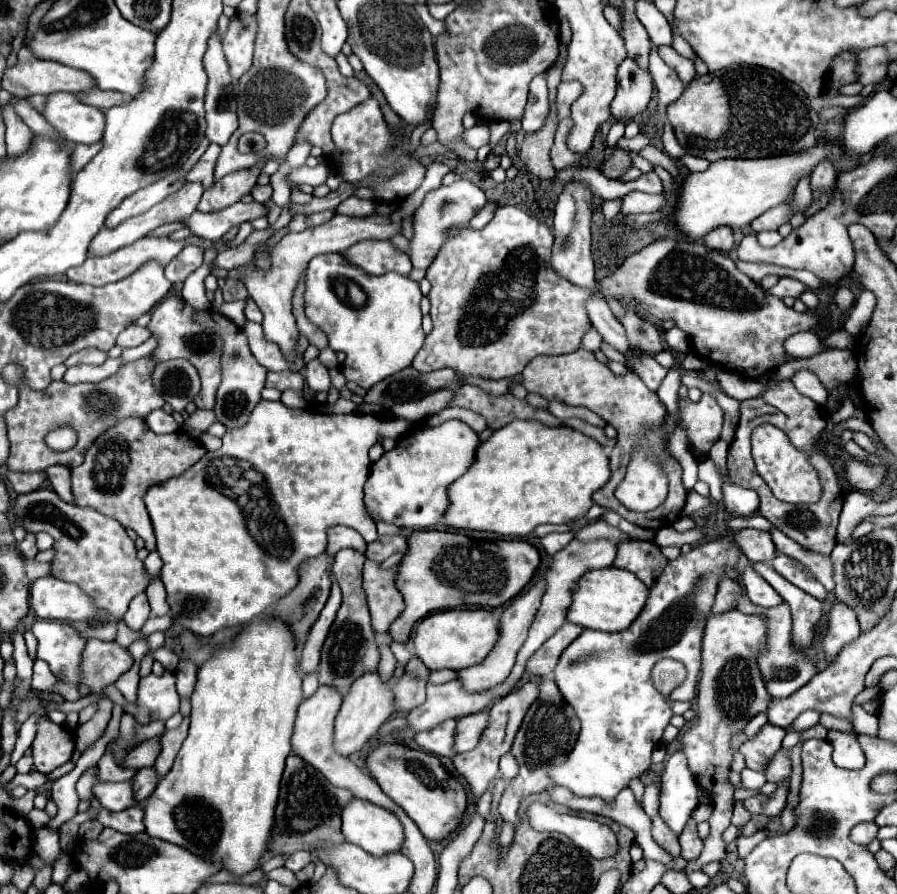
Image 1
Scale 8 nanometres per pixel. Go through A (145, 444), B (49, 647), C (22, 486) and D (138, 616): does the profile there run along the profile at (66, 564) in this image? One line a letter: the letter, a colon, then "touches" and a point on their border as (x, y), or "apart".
A: touches (102, 513)
B: apart
C: touches (30, 491)
D: touches (130, 603)

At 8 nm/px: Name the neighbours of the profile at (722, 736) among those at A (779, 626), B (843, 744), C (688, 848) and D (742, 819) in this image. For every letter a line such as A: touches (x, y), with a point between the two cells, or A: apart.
A: touches (760, 649)
B: apart
C: touches (700, 853)
D: touches (732, 812)

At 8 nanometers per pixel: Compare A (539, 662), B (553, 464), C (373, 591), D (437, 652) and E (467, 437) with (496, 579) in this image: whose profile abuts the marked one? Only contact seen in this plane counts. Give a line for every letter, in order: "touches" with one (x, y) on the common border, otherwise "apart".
A: apart
B: touches (512, 538)
C: touches (402, 599)
D: touches (448, 609)
E: touches (427, 529)

